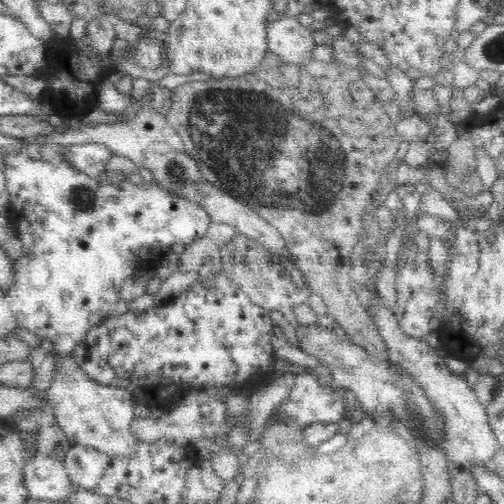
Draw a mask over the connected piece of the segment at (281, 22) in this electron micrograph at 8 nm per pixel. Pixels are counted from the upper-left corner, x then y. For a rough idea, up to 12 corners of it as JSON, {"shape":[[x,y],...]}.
{"shape":[[274,14],[268,50],[292,64],[308,63],[321,38],[296,16]]}

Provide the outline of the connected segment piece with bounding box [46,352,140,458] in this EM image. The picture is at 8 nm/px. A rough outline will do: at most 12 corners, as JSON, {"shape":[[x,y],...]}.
{"shape":[[57,358],[46,393],[64,438],[128,458],[137,406],[126,389]]}

